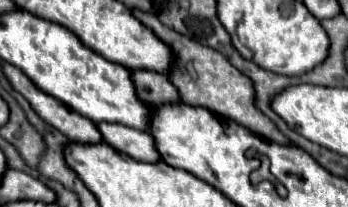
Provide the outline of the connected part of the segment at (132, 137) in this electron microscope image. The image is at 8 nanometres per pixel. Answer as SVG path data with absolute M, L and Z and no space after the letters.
M107 122L97 124L103 140L119 152L129 154L135 160L159 162L159 154L153 146L153 138L143 130L129 130L129 126L115 126Z

